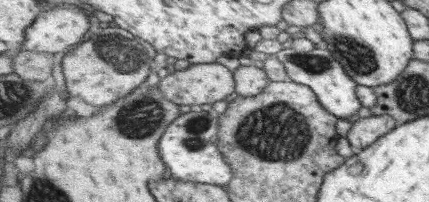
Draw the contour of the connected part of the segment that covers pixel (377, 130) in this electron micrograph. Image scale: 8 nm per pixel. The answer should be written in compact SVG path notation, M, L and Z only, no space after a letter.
M371 115L359 118L352 124L347 138L353 150L362 150L373 145L380 137L387 135L399 122L390 115Z

